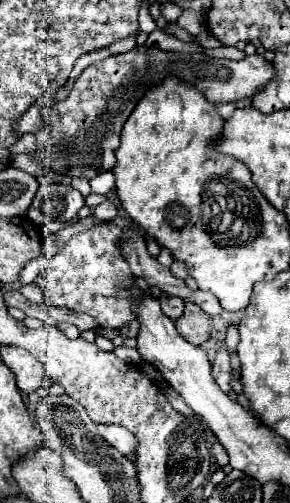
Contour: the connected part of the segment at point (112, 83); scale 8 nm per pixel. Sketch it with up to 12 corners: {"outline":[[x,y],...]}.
{"outline":[[136,45],[42,109],[42,167],[92,179],[166,77],[210,103],[254,97],[274,69]]}

